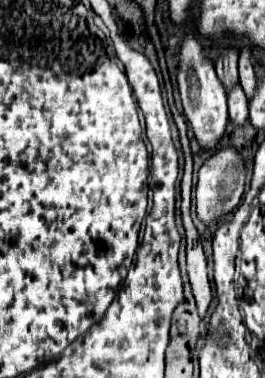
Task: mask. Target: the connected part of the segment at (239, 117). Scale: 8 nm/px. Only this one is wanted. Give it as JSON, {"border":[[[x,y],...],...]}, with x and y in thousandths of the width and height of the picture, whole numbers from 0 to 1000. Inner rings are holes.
{"border":[[[879,222],[864,233],[857,270],[864,270],[864,312],[887,328],[925,328],[925,317],[940,307],[940,286],[932,286],[932,254],[925,254],[909,222]]]}

